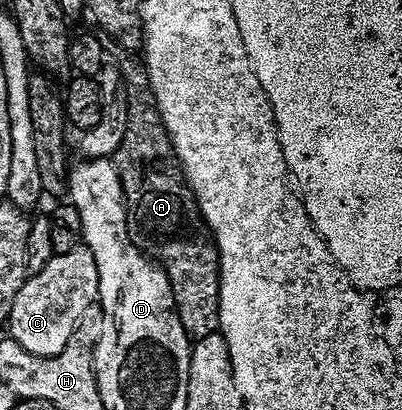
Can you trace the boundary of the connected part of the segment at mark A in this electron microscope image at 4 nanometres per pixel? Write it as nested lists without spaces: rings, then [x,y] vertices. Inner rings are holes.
[[[123,57],[127,58],[120,60],[117,73],[125,91],[127,129],[123,131],[123,139],[114,152],[113,161],[121,180],[123,198],[127,202],[127,231],[131,243],[152,262],[158,262],[159,267],[167,273],[175,297],[175,311],[179,313],[181,324],[188,336],[198,340],[216,333],[219,324],[219,253],[215,251],[212,235],[199,216],[195,198],[183,180],[183,172],[179,169],[167,129],[159,119],[159,111],[155,108],[155,98],[151,95],[151,85],[147,79],[147,68],[138,57]]]

